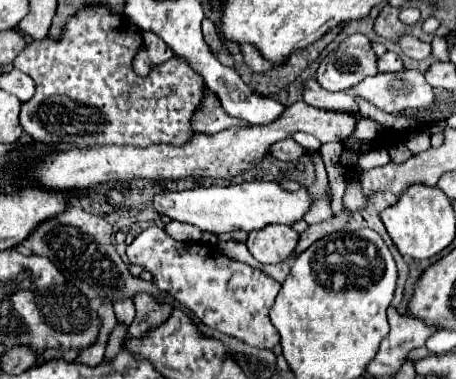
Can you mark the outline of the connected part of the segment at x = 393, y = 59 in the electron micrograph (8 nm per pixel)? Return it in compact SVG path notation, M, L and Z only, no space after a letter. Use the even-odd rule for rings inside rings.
M384 53L380 59L378 59L378 71L380 73L386 73L386 71L400 71L404 69L402 67L402 61L396 53Z

